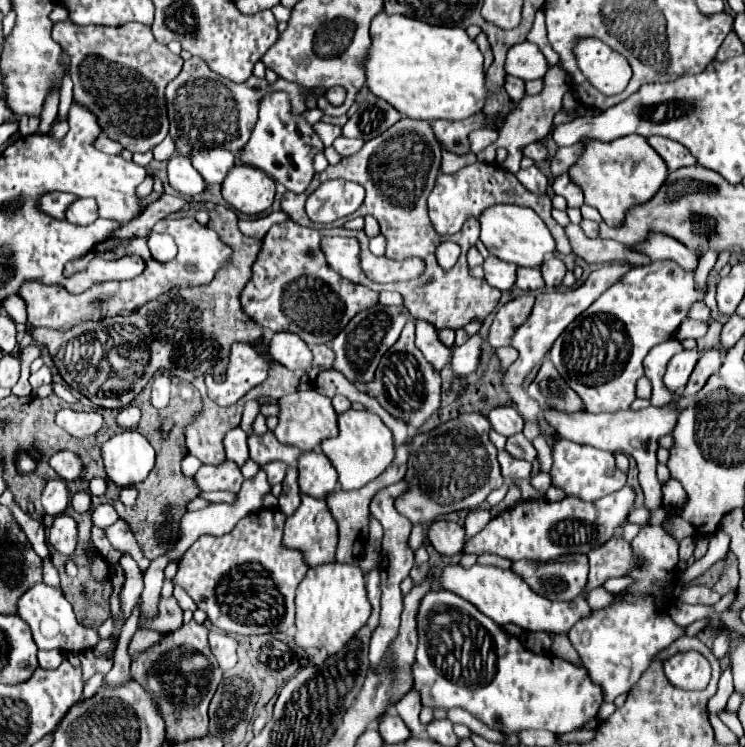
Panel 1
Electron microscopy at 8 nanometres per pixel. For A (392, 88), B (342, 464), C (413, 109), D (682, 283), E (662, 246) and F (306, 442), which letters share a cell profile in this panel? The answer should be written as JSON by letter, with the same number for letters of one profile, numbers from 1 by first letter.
{"A":1,"B":2,"C":1,"D":3,"E":4,"F":5}

